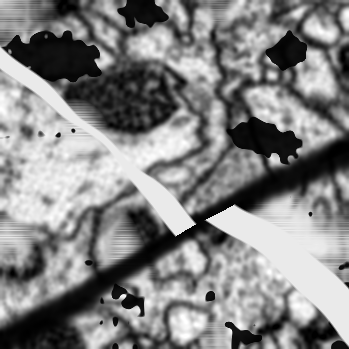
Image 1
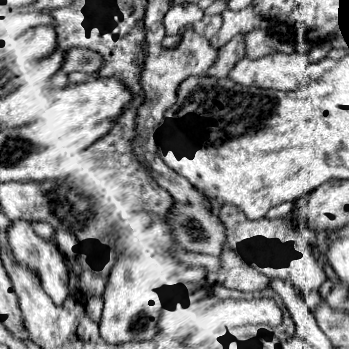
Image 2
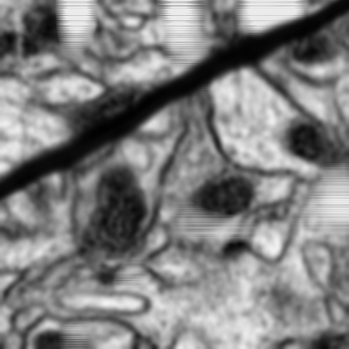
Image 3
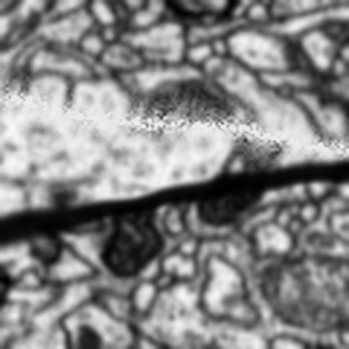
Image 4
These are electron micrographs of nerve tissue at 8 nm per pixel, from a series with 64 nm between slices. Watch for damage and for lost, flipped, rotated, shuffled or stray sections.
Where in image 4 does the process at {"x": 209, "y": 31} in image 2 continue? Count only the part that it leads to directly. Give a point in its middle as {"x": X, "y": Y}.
{"x": 123, "y": 58}

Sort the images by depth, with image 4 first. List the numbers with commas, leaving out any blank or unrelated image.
4, 3, 1, 2

